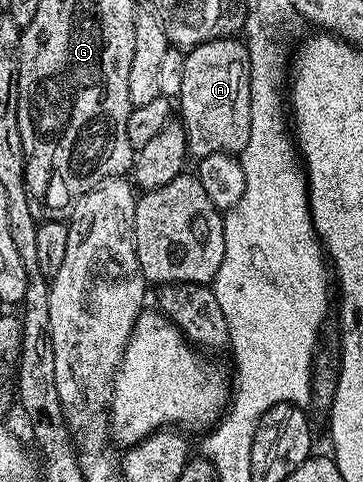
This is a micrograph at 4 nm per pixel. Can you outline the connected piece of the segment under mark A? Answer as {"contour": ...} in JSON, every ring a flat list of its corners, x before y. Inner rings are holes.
{"contour":[[237,36,218,37,185,54,176,113,186,132,191,158,201,159,217,153,241,154,248,143,248,131,252,131,250,50,245,40]]}

